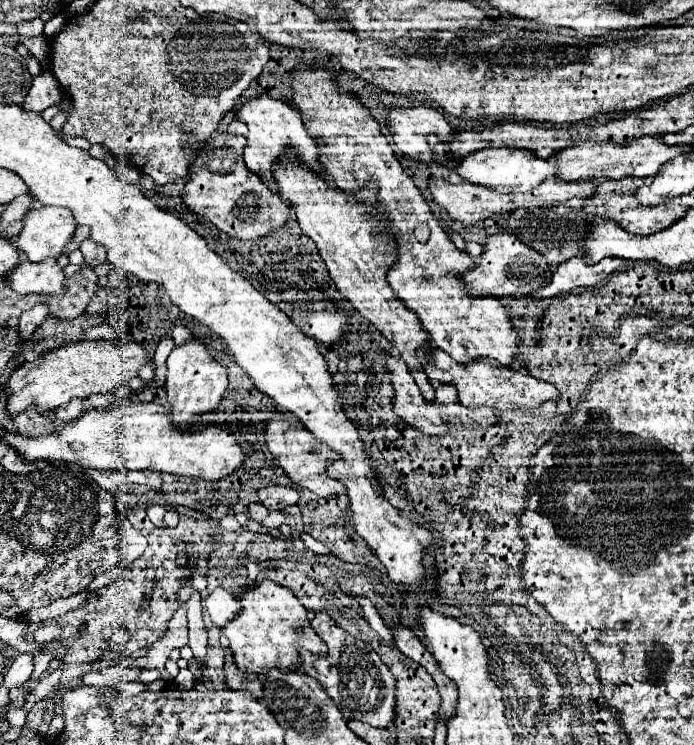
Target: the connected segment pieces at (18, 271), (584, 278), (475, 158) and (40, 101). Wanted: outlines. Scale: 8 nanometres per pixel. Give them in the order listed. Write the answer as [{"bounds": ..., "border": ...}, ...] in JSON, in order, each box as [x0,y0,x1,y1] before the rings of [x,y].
[{"bounds":[3,258,65,294],"border":[[[55,258],[43,262],[23,260],[3,278],[3,282],[17,294],[61,294],[65,290],[65,276]]]},{"bounds":[533,258,627,298],"border":[[[571,258],[555,268],[553,280],[541,288],[539,292],[533,292],[533,298],[551,298],[569,294],[577,286],[597,286],[605,282],[613,272],[621,270],[627,262],[619,258],[603,258],[597,264],[587,264],[585,258]]]},{"bounds":[459,148,557,194],"border":[[[483,148],[467,158],[463,158],[463,164],[459,166],[459,176],[467,182],[481,184],[481,186],[491,186],[499,190],[501,194],[509,192],[529,192],[543,180],[551,180],[557,174],[557,160],[549,158],[543,160],[539,158],[533,150],[523,150],[523,148]]]},{"bounds":[23,70,63,112],"border":[[[43,70],[39,76],[33,76],[31,88],[23,102],[23,110],[43,112],[45,108],[57,104],[61,98],[63,98],[63,90],[59,88],[59,82],[55,80],[53,72]]]}]

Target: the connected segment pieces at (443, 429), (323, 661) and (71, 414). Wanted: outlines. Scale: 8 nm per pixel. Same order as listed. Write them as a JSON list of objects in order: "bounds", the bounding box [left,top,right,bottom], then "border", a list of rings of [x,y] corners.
[{"bounds":[383,354,497,436],"border":[[[383,354],[383,364],[389,370],[391,376],[391,384],[395,388],[395,398],[393,398],[393,412],[403,418],[407,424],[419,428],[423,434],[427,436],[439,436],[439,434],[447,434],[449,430],[453,430],[455,426],[489,426],[493,422],[497,422],[497,414],[493,408],[481,406],[481,408],[463,408],[459,404],[457,398],[457,390],[451,384],[439,384],[435,388],[435,400],[425,400],[417,388],[417,384],[413,382],[413,378],[407,372],[405,362],[399,356],[391,356],[391,354]]]},{"bounds":[299,612,395,728],"border":[[[317,612],[311,620],[311,626],[315,628],[317,636],[327,644],[329,652],[325,656],[315,656],[307,650],[301,650],[299,656],[303,672],[323,684],[323,688],[347,720],[361,720],[371,726],[385,728],[395,716],[395,678],[391,676],[379,654],[347,634],[341,626],[337,626],[329,612]]]},{"bounds":[55,400,85,422],"border":[[[77,400],[73,406],[71,406],[71,404],[69,404],[69,406],[59,406],[59,408],[55,410],[55,416],[57,416],[57,420],[61,420],[61,422],[71,422],[71,420],[75,420],[81,412],[85,412],[85,406],[83,406],[81,400]]]}]

